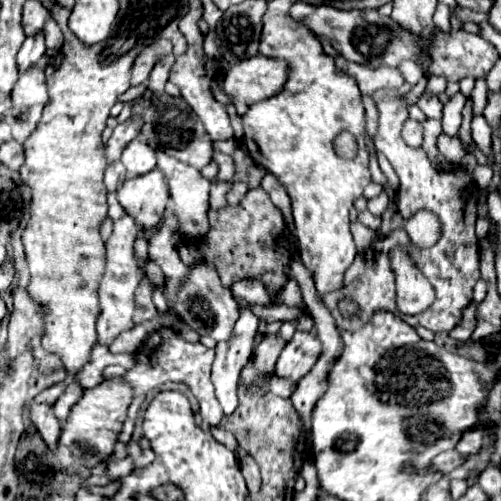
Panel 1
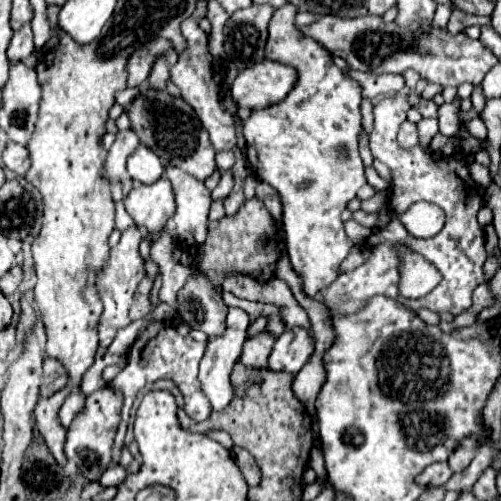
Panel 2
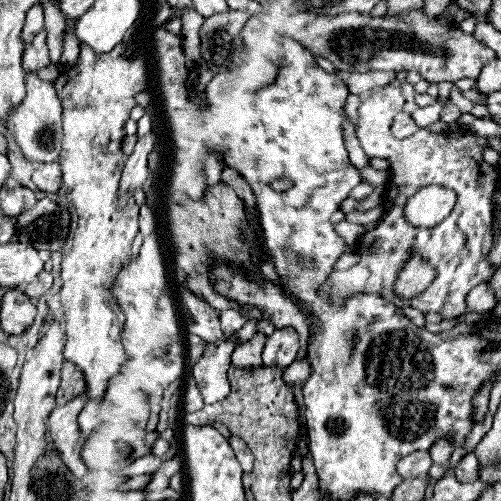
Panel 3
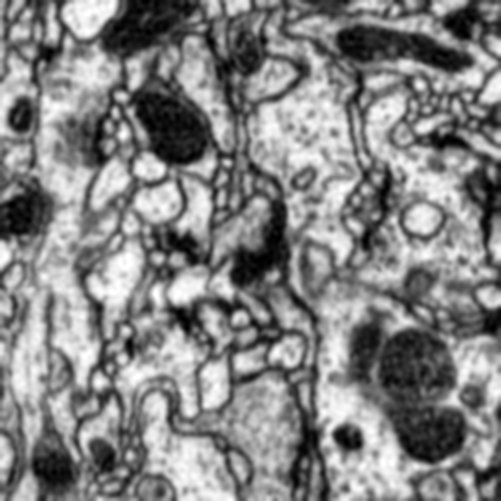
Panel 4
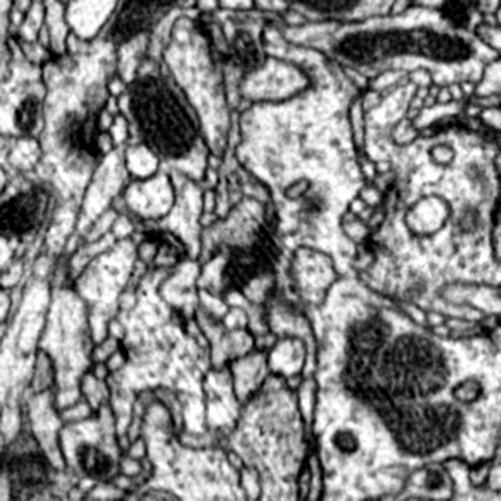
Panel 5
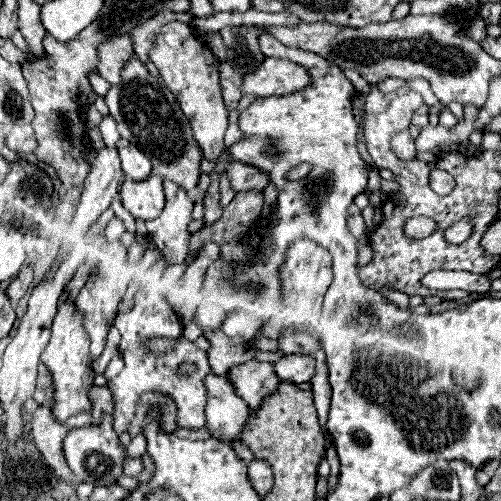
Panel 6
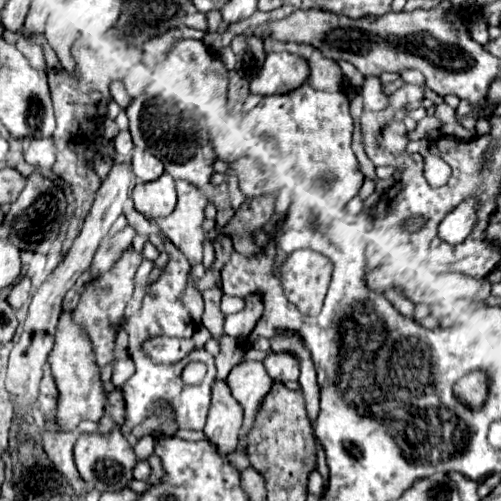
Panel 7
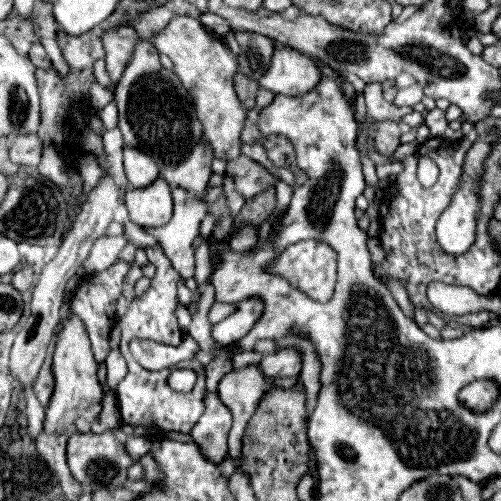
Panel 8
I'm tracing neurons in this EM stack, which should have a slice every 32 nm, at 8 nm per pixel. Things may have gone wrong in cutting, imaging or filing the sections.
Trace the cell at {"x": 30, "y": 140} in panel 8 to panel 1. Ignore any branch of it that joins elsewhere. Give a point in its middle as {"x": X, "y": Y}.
{"x": 11, "y": 153}

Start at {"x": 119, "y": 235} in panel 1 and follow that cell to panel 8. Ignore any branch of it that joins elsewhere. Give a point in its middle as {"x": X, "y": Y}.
{"x": 96, "y": 305}

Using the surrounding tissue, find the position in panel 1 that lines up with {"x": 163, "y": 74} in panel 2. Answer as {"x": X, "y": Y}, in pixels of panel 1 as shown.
{"x": 162, "y": 74}

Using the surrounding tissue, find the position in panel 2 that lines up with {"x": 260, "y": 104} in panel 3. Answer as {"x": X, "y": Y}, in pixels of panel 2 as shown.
{"x": 286, "y": 110}

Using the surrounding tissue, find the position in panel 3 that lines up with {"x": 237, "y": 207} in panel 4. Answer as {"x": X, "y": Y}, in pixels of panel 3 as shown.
{"x": 197, "y": 193}

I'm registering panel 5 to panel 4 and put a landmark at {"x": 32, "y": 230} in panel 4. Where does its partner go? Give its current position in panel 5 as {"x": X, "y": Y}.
{"x": 32, "y": 227}

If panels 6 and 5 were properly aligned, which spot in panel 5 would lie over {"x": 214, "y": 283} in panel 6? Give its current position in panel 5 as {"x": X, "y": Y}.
{"x": 229, "y": 280}

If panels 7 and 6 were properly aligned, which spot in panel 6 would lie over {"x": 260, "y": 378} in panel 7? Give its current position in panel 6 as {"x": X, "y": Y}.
{"x": 266, "y": 380}

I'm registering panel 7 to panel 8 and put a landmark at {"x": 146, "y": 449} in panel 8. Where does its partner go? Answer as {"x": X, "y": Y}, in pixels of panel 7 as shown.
{"x": 155, "y": 450}

